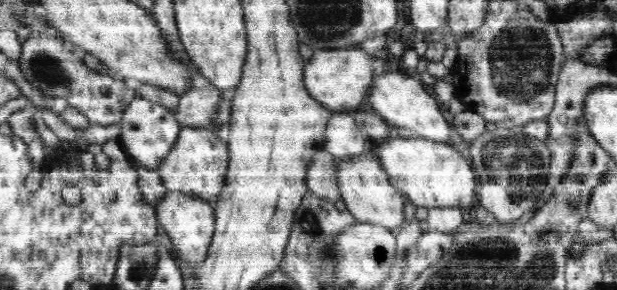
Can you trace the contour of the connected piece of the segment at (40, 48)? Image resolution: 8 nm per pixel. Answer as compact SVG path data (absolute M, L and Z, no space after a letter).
M50 32L31 33L22 43L22 54L20 54L18 66L22 75L26 77L26 81L30 81L46 97L63 97L68 102L68 106L77 108L88 117L88 121L92 124L106 126L119 123L124 110L128 108L135 96L135 90L126 87L124 80L88 68L79 54L74 52L73 46L69 46L64 39Z

